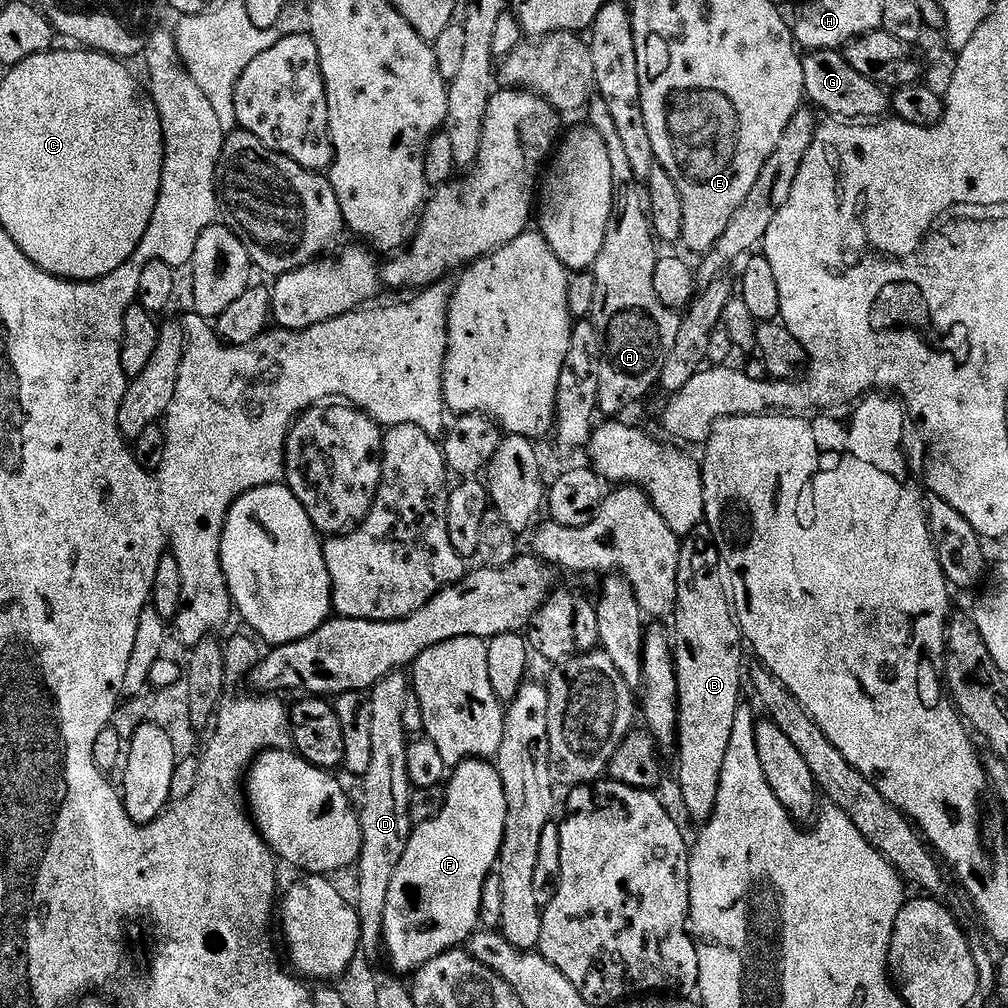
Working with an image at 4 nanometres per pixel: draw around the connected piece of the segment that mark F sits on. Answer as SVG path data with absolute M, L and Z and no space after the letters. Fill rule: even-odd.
M463 760L461 764L451 769L446 780L446 791L444 792L444 803L440 806L440 812L436 817L425 824L415 825L412 836L406 842L406 854L402 854L402 862L398 862L398 870L394 870L394 882L390 882L390 895L386 898L386 910L384 911L384 943L383 951L388 951L388 960L392 963L393 973L414 974L426 962L438 958L438 954L449 950L456 950L472 937L480 924L480 903L482 902L482 886L486 878L493 875L496 861L500 859L500 847L506 830L506 794L502 786L502 778L498 774L495 763L488 760Z

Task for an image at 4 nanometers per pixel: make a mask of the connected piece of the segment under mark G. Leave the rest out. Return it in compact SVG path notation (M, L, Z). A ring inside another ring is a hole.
M822 49L805 55L802 59L802 74L805 97L809 101L813 100L822 111L829 112L832 115L829 117L844 122L868 122L883 117L889 111L889 93L881 85L866 78L866 74L858 74L858 70L850 66L843 51Z

